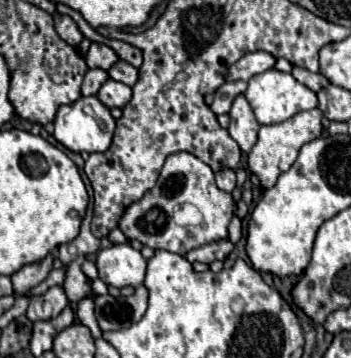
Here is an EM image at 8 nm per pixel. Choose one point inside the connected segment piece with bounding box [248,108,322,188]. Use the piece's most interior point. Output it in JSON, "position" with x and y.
{"position":[278,145]}

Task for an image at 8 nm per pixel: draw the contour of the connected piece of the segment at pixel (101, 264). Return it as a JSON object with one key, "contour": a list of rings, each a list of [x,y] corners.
{"contour":[[[114,244],[104,248],[96,256],[100,278],[108,286],[138,288],[146,276],[146,260],[130,244]]]}

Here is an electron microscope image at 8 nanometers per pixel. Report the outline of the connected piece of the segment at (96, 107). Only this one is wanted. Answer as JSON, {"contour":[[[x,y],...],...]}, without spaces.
{"contour":[[[82,96],[80,100],[66,104],[58,110],[56,120],[54,120],[54,138],[62,146],[66,146],[68,150],[78,152],[78,154],[82,154],[82,152],[88,152],[88,154],[104,152],[104,150],[110,148],[114,126],[116,126],[116,122],[112,118],[110,110],[98,98],[92,98],[92,96],[84,98]]]}

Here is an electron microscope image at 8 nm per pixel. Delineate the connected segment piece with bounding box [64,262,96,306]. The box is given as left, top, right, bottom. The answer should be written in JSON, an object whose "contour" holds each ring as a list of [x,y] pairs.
{"contour":[[[78,262],[68,264],[68,272],[66,272],[66,282],[64,282],[64,290],[66,296],[70,300],[72,306],[76,306],[80,300],[84,298],[96,298],[96,294],[92,292],[92,288],[86,284],[86,276],[80,270]]]}

